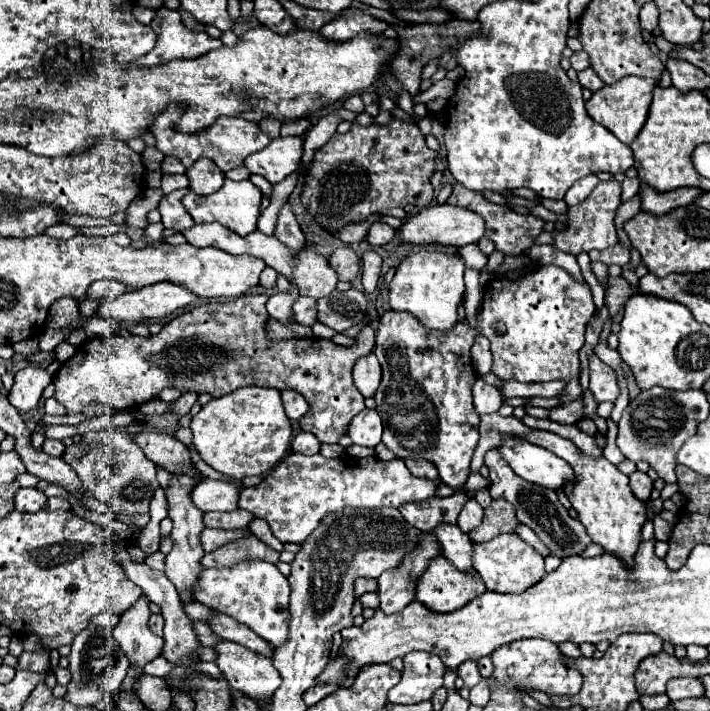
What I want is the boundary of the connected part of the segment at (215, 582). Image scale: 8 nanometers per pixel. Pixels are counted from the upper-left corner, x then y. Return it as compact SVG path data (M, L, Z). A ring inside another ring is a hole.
M243 561L231 569L205 569L205 577L201 577L201 593L197 593L197 601L211 607L213 611L225 613L247 627L251 627L259 637L265 637L273 647L281 645L287 637L289 627L289 581L281 575L281 571L265 561Z

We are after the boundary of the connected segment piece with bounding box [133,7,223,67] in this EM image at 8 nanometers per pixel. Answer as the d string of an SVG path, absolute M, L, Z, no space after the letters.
M167 7L157 9L151 27L157 33L157 45L151 53L133 61L137 67L155 67L175 59L197 59L213 49L223 47L219 39L213 39L207 33L189 31L181 23L181 15Z

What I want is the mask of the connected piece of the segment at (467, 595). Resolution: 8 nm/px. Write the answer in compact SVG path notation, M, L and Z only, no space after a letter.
M441 555L429 561L417 581L417 601L439 613L457 611L473 597L481 597L485 591L487 587L475 569L459 571Z

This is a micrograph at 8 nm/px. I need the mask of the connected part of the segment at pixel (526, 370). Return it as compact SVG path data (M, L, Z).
M539 265L535 271L529 271L523 277L517 279L507 279L507 277L493 277L487 285L485 285L485 297L483 297L483 305L481 305L481 313L479 313L479 331L491 341L491 353L493 353L493 373L499 379L515 379L515 381L523 381L523 383L539 383L539 381L555 381L561 379L565 381L565 391L561 397L563 403L559 405L567 405L575 399L581 397L581 383L579 383L579 349L585 343L585 329L589 319L595 315L595 303L593 303L593 295L591 295L591 287L587 285L587 281L577 281L571 273L567 273L565 269L557 267L557 265Z

